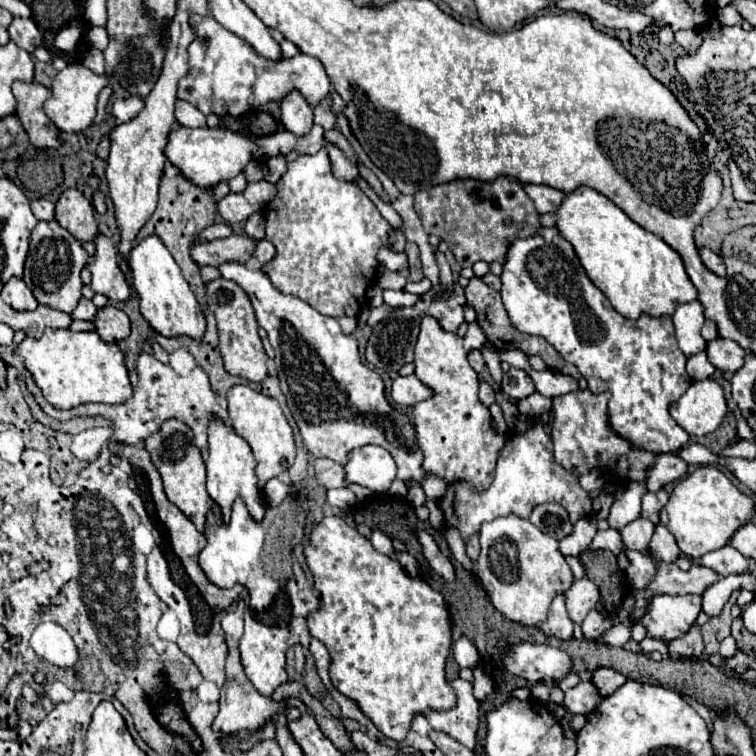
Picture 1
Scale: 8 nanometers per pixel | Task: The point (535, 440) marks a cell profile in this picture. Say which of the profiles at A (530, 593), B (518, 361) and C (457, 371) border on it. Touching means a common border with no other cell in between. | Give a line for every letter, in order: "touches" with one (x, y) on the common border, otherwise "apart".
A: touches (502, 516)
B: apart
C: touches (493, 472)

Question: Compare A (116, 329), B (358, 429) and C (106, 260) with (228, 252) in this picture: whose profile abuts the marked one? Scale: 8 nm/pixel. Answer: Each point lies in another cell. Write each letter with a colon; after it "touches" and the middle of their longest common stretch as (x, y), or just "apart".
A: apart
B: touches (232, 261)
C: apart

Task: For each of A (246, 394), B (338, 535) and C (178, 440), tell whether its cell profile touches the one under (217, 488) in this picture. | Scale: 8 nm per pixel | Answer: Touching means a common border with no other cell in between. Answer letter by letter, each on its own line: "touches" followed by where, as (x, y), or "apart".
A: touches (252, 454)
B: apart
C: touches (208, 492)

